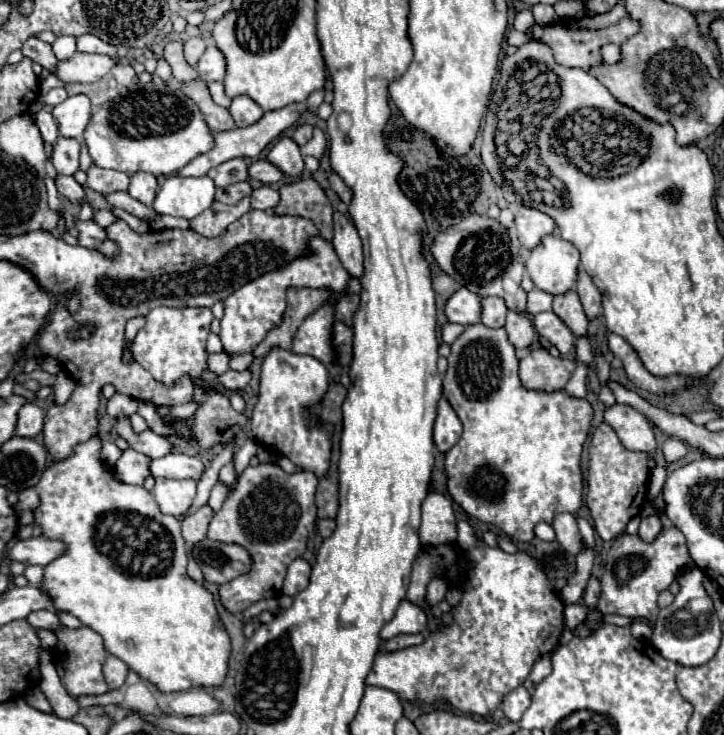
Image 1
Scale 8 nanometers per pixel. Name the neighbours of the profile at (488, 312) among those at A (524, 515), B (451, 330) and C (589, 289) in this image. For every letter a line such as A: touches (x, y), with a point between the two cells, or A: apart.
A: touches (490, 326)
B: apart
C: apart

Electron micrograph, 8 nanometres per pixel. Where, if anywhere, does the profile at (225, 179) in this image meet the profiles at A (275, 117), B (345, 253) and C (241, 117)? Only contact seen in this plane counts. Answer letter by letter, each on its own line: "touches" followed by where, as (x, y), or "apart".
A: touches (225, 161)
B: apart
C: apart

